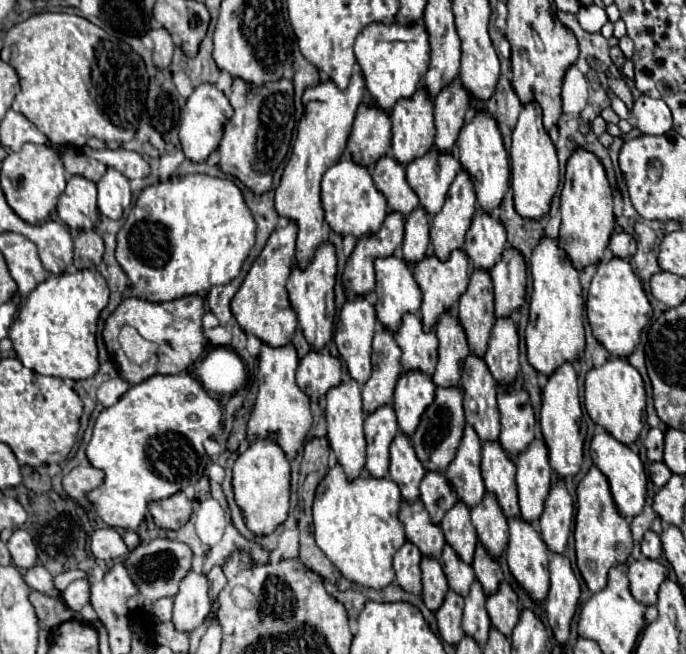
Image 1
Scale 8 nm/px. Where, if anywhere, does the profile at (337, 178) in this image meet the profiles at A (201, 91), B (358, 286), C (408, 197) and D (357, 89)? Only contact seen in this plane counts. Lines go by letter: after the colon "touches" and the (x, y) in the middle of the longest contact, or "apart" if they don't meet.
A: apart
B: touches (378, 230)
C: touches (378, 190)
D: touches (320, 186)

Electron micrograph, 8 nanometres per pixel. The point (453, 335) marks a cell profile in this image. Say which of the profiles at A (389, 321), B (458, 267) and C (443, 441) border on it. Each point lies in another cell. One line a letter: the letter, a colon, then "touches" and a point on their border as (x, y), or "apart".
A: apart
B: touches (440, 317)
C: touches (447, 387)

